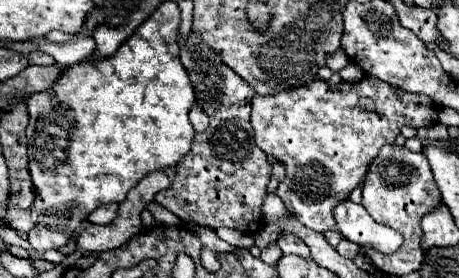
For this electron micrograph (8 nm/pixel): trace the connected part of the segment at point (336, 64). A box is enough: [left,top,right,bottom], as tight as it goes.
[327,48,349,72]

